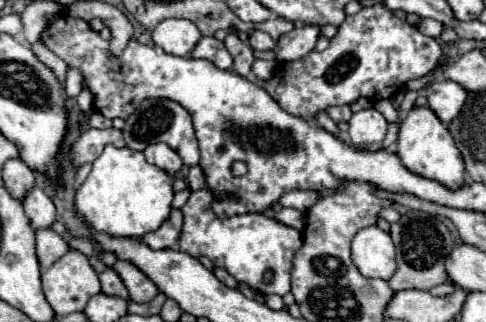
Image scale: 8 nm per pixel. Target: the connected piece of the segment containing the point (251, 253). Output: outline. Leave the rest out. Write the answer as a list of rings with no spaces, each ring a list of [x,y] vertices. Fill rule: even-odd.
[[[207,188],[191,192],[189,200],[181,208],[183,228],[179,236],[179,250],[191,254],[193,258],[209,258],[215,266],[225,268],[237,282],[247,284],[255,292],[285,296],[291,288],[289,272],[293,254],[303,244],[301,232],[263,214],[237,214],[231,218],[219,218],[211,210],[211,200],[213,196]],[[265,270],[273,270],[275,274],[271,284],[265,284],[263,280]]]

